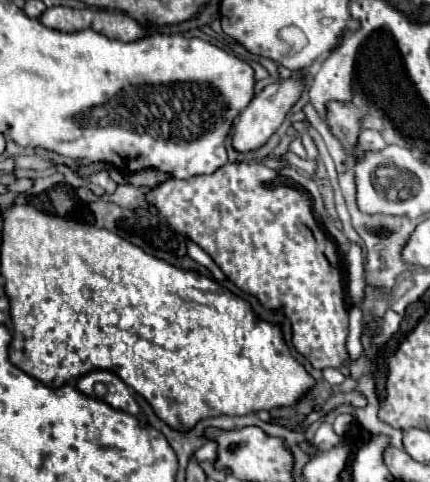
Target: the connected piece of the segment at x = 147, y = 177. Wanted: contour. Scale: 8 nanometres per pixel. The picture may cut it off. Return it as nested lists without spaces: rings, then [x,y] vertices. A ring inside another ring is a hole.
[[[146,168],[146,170],[142,170],[142,172],[130,174],[130,176],[128,176],[128,182],[130,182],[132,186],[148,186],[148,188],[154,188],[156,184],[164,182],[166,178],[170,178],[170,176],[168,176],[168,174],[160,174],[160,172],[156,172],[156,170]]]

